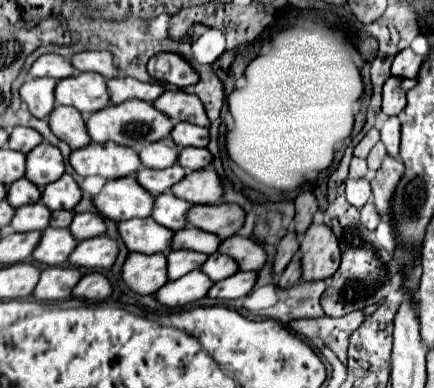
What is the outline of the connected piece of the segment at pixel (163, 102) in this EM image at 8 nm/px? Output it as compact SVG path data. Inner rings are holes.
M165 90L153 106L169 116L173 122L191 122L197 126L209 126L203 102L195 94L187 94L183 90Z

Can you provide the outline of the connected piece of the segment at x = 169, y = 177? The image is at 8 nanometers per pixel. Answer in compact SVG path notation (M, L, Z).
M173 164L171 168L163 168L163 170L149 170L149 168L139 168L135 172L135 180L147 188L147 192L151 196L159 196L163 192L167 192L173 184L177 184L181 178L185 176L185 170L179 164Z

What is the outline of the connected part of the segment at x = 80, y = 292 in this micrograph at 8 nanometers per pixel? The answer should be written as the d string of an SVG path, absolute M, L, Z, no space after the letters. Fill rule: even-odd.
M99 272L85 274L73 288L73 298L81 298L81 300L97 300L99 302L99 300L105 300L109 294L111 294L111 284Z

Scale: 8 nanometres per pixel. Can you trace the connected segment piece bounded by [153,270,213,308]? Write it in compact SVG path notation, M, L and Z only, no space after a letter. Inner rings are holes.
M193 270L189 274L185 274L183 278L175 280L175 282L167 282L163 284L155 294L153 298L163 304L163 306L169 306L169 308L175 308L175 306L183 306L183 304L189 304L191 300L199 300L207 294L207 288L211 288L211 280L207 276L203 276L203 272L199 270Z

